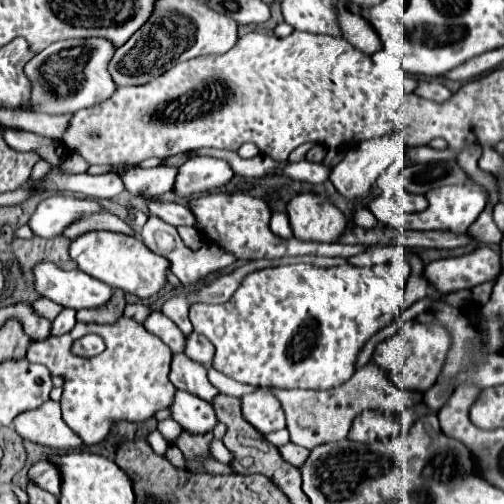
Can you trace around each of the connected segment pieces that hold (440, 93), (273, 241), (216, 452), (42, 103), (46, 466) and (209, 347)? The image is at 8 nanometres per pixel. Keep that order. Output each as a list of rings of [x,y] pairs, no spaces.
[[[420,81],[418,83],[418,87],[416,87],[416,91],[414,91],[418,97],[424,97],[424,99],[432,99],[432,101],[446,101],[452,93],[450,93],[450,89],[446,89],[442,83],[438,83],[438,81],[432,81],[432,83],[428,83],[428,81]]]
[[[216,193],[216,195],[206,195],[200,199],[190,201],[190,209],[194,211],[198,219],[198,231],[206,237],[206,241],[218,243],[226,251],[232,251],[236,259],[252,261],[252,259],[280,259],[286,256],[317,255],[328,257],[349,258],[357,255],[368,247],[364,245],[347,245],[342,243],[316,243],[300,241],[296,237],[284,241],[276,235],[272,235],[268,223],[272,217],[272,201],[274,197],[252,197],[252,195],[242,195],[242,193]]]
[[[212,441],[212,455],[214,455],[214,459],[218,459],[220,463],[224,463],[224,465],[232,465],[232,451],[228,451],[226,447],[224,447],[224,443],[222,441]]]
[[[68,39],[58,41],[36,53],[24,67],[24,73],[32,85],[30,109],[36,113],[64,115],[84,107],[92,107],[108,99],[116,85],[106,71],[106,63],[114,55],[114,47],[106,39]]]
[[[38,461],[30,469],[28,477],[30,477],[30,481],[42,485],[46,491],[50,491],[56,497],[60,497],[60,491],[62,491],[62,473],[60,473],[56,463],[52,463],[52,461]]]
[[[190,333],[186,339],[186,355],[198,363],[202,363],[204,367],[212,365],[214,359],[214,345],[208,339],[202,339],[202,335],[198,333]]]

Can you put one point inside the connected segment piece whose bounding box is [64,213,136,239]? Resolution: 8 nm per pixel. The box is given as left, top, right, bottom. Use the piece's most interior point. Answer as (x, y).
(106, 222)

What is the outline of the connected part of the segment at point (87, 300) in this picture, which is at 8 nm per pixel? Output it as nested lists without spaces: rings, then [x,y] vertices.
[[[38,263],[34,267],[34,287],[44,297],[70,309],[98,309],[112,297],[114,289],[92,279],[80,269],[60,269],[54,263]]]

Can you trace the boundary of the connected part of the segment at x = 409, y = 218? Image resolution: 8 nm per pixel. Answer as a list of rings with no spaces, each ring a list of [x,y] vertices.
[[[468,179],[466,183],[458,183],[458,185],[444,185],[444,187],[436,187],[430,189],[430,193],[426,193],[428,199],[428,209],[422,213],[390,213],[388,209],[380,209],[378,197],[370,203],[370,211],[374,213],[374,217],[388,227],[394,229],[416,229],[416,231],[434,231],[434,229],[448,229],[448,231],[466,231],[476,219],[478,215],[484,211],[486,207],[486,189]]]

